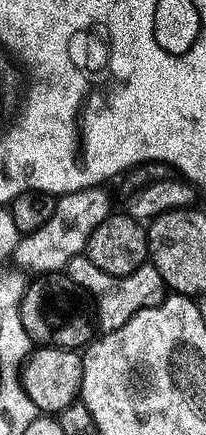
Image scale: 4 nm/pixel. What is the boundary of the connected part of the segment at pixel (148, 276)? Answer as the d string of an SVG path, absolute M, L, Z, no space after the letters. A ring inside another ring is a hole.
M80 255L70 262L67 276L75 285L88 293L96 302L94 310L99 329L103 333L114 332L116 329L126 325L136 313L145 309L152 309L163 303L168 295L166 283L160 277L159 271L151 264L143 264L130 277L113 277L104 274L95 266L86 255Z

